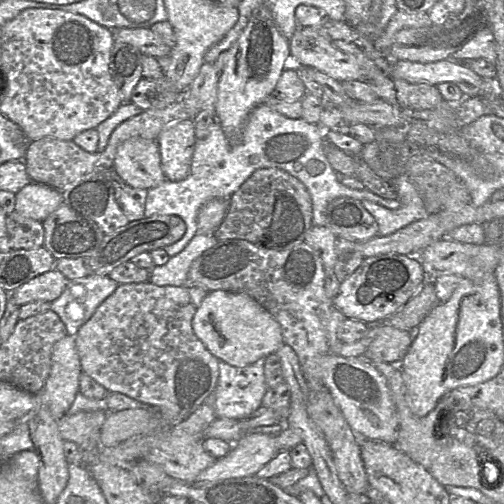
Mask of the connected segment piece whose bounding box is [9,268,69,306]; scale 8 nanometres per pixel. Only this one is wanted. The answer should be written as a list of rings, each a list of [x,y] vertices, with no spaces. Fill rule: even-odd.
[[[53,268],[10,292],[9,298],[18,306],[36,300],[52,302],[63,293],[68,282],[60,271]]]

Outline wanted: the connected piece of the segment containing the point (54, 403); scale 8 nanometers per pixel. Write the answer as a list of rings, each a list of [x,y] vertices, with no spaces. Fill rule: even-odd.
[[[67,333],[54,344],[50,373],[42,389],[42,400],[56,420],[65,415],[74,402],[81,373],[74,335]]]

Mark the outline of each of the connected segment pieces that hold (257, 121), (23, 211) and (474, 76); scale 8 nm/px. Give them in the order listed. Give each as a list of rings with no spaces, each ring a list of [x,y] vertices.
[[[261,104],[250,112],[239,143],[232,144],[216,120],[208,128],[206,135],[196,140],[190,174],[184,180],[166,179],[158,186],[146,190],[129,186],[114,169],[101,173],[111,183],[116,201],[129,222],[152,215],[176,215],[185,222],[184,236],[164,247],[170,257],[181,252],[198,233],[197,217],[205,203],[214,198],[229,199],[247,178],[260,168],[282,169],[305,185],[312,199],[312,226],[326,225],[326,207],[332,199],[337,197],[349,197],[360,202],[369,200],[389,209],[398,209],[401,206],[398,199],[384,199],[367,189],[354,190],[344,186],[325,156],[325,141],[324,128],[318,124],[311,124],[302,118],[287,117],[272,107]]]
[[[31,181],[16,193],[15,210],[26,218],[43,222],[62,203],[60,191]]]
[[[446,59],[426,63],[398,60],[391,65],[391,74],[395,78],[410,83],[428,83],[436,86],[443,82],[453,82],[466,98],[480,96],[485,80],[467,65],[455,60]]]

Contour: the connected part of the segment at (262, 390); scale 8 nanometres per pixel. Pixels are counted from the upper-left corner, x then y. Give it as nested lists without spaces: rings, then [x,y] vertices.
[[[264,360],[244,367],[218,361],[219,376],[213,403],[217,416],[247,418],[262,406],[263,396],[269,388],[264,377]]]

